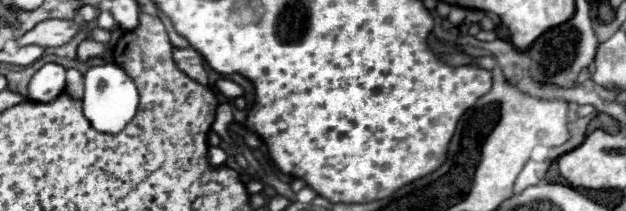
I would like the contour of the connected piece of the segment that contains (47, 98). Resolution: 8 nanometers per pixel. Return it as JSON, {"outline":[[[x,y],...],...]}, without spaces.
{"outline":[[[59,64],[41,66],[29,82],[31,102],[51,102],[65,90],[65,68]]]}

